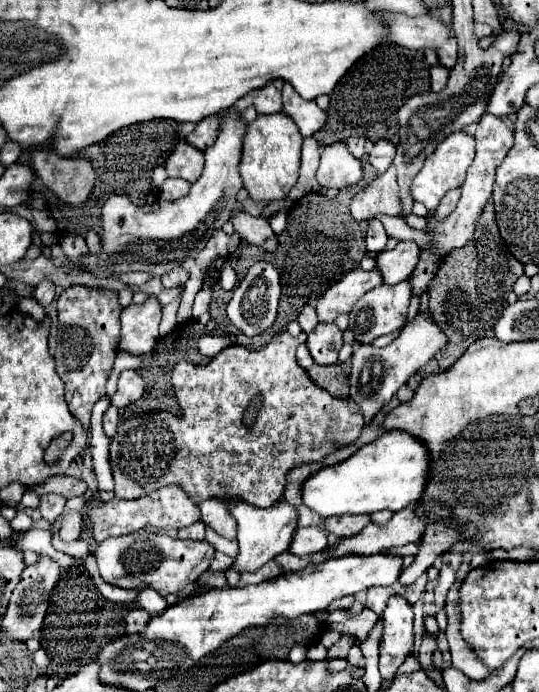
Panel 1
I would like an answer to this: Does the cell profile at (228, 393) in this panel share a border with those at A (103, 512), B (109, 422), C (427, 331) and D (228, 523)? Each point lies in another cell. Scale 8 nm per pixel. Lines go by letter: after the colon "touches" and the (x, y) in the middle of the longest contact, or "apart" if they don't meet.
A: touches (161, 487)
B: touches (116, 430)
C: touches (358, 407)
D: touches (213, 497)

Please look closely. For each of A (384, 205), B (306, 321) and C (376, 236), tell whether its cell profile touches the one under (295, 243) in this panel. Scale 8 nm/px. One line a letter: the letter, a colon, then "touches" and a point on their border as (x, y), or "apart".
A: touches (354, 217)
B: touches (300, 311)
C: touches (364, 238)

